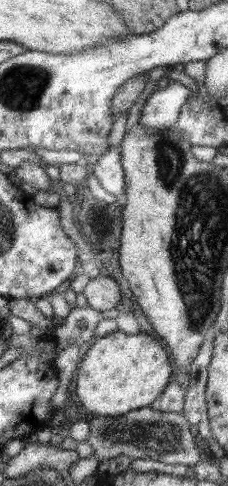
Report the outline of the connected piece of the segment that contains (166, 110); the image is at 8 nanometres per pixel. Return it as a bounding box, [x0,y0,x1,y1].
[139,80,191,132]

